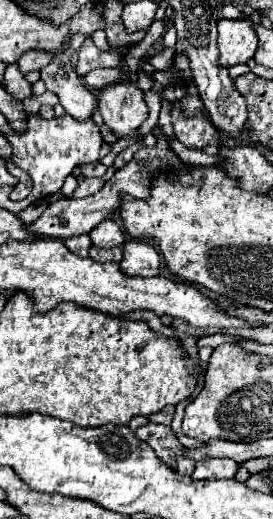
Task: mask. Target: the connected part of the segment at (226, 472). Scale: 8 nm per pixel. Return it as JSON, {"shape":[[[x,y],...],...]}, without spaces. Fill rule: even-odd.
{"shape":[[[204,459],[196,463],[196,469],[192,473],[194,479],[230,479],[236,475],[238,465],[234,459]]]}

